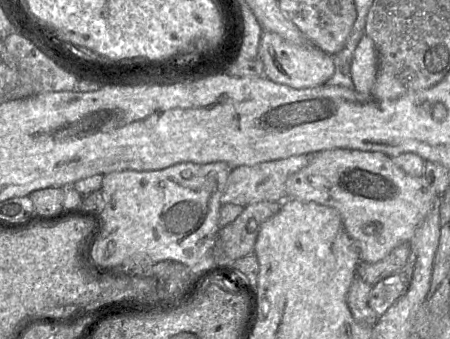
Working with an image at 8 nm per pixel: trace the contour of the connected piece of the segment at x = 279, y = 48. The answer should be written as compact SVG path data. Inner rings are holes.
M263 31L256 59L264 64L264 75L275 83L295 89L317 87L325 84L334 74L333 57L312 43L296 45L274 32Z

